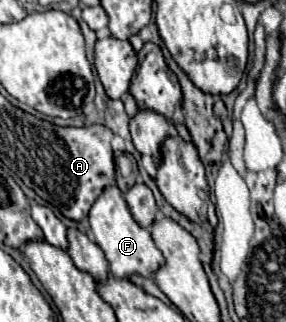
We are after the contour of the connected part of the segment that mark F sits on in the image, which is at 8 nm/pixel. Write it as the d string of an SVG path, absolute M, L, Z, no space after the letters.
M117 186L105 188L105 192L97 198L93 208L89 210L89 224L95 238L95 244L105 252L105 258L109 262L109 270L117 278L129 278L133 274L141 274L145 278L155 278L155 272L163 268L165 258L155 246L151 232L141 228L133 216L127 210L127 204L123 200L123 194Z

